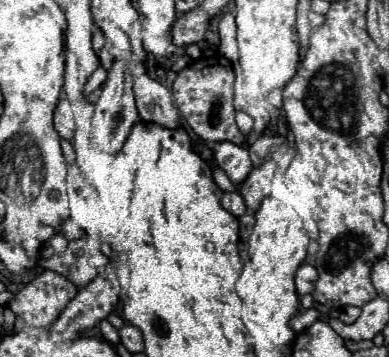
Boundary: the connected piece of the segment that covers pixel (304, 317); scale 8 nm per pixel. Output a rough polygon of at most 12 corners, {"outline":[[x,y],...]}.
{"outline":[[316,308],[304,310],[292,318],[294,332],[306,330],[318,320]]}

